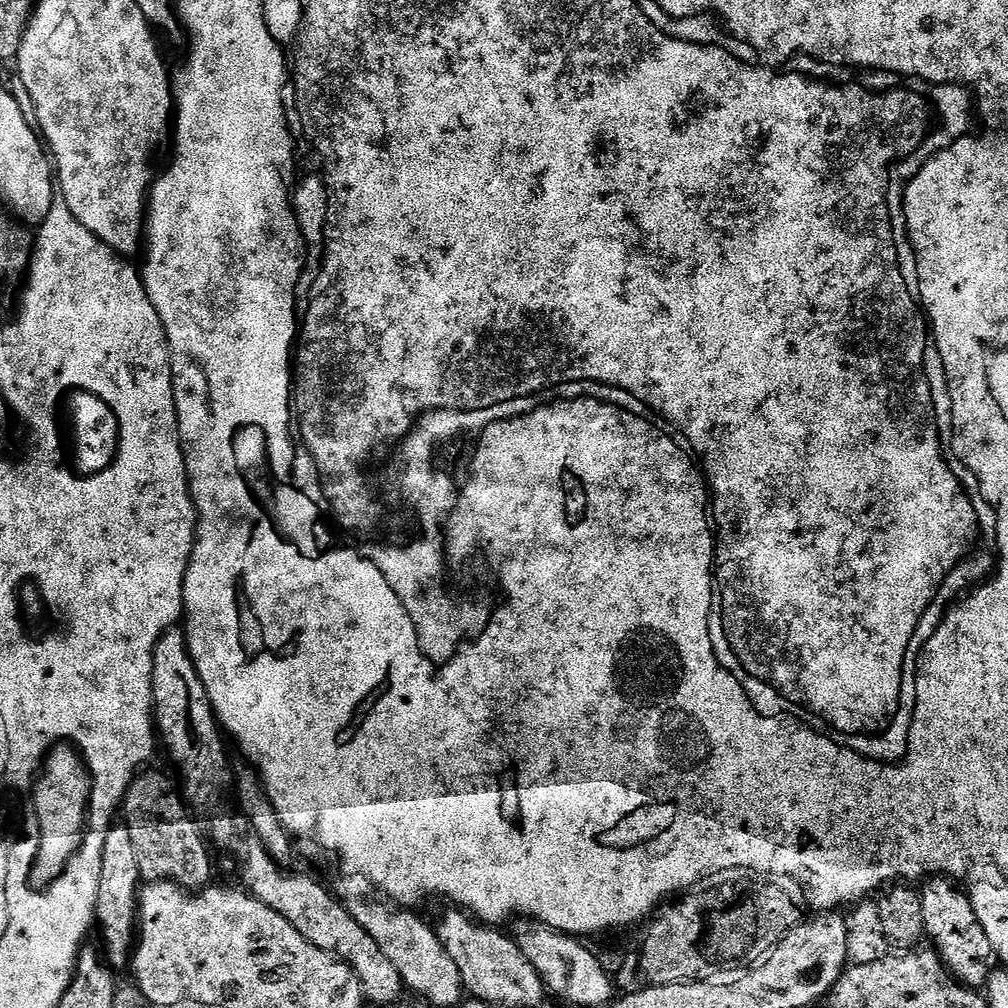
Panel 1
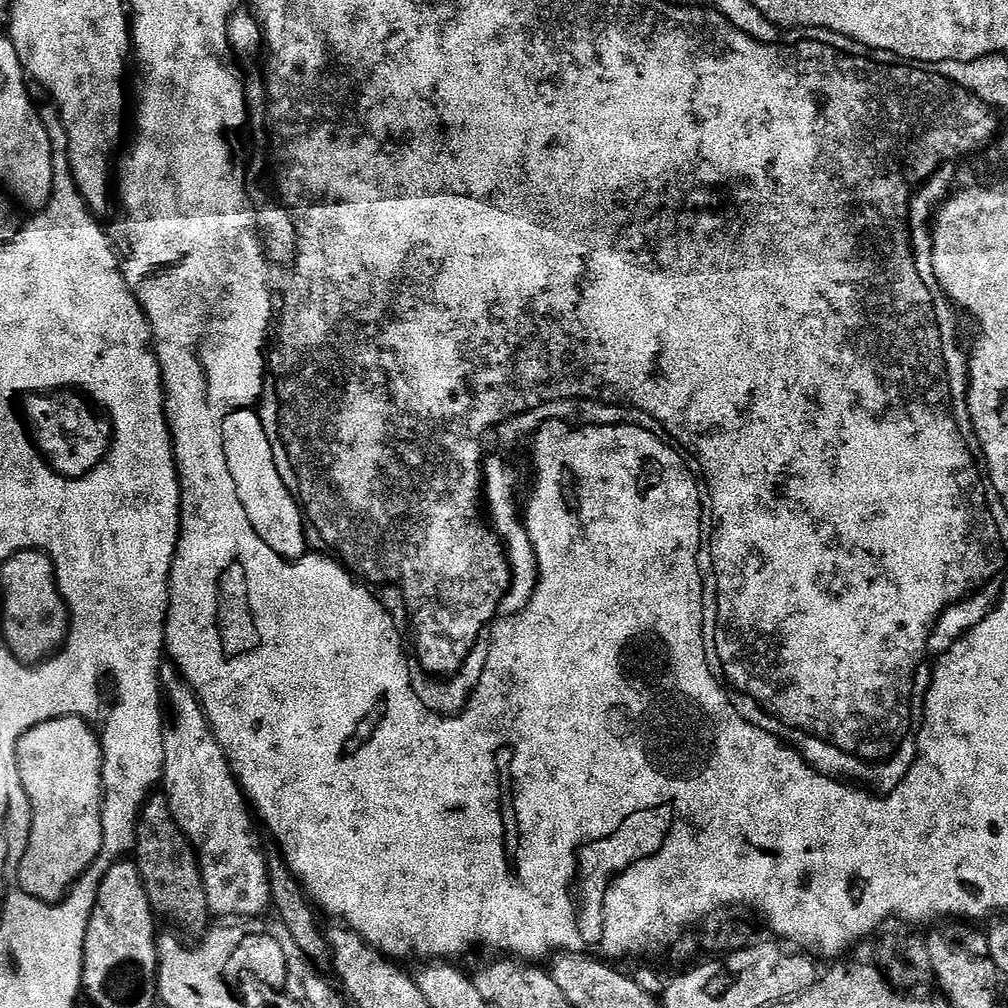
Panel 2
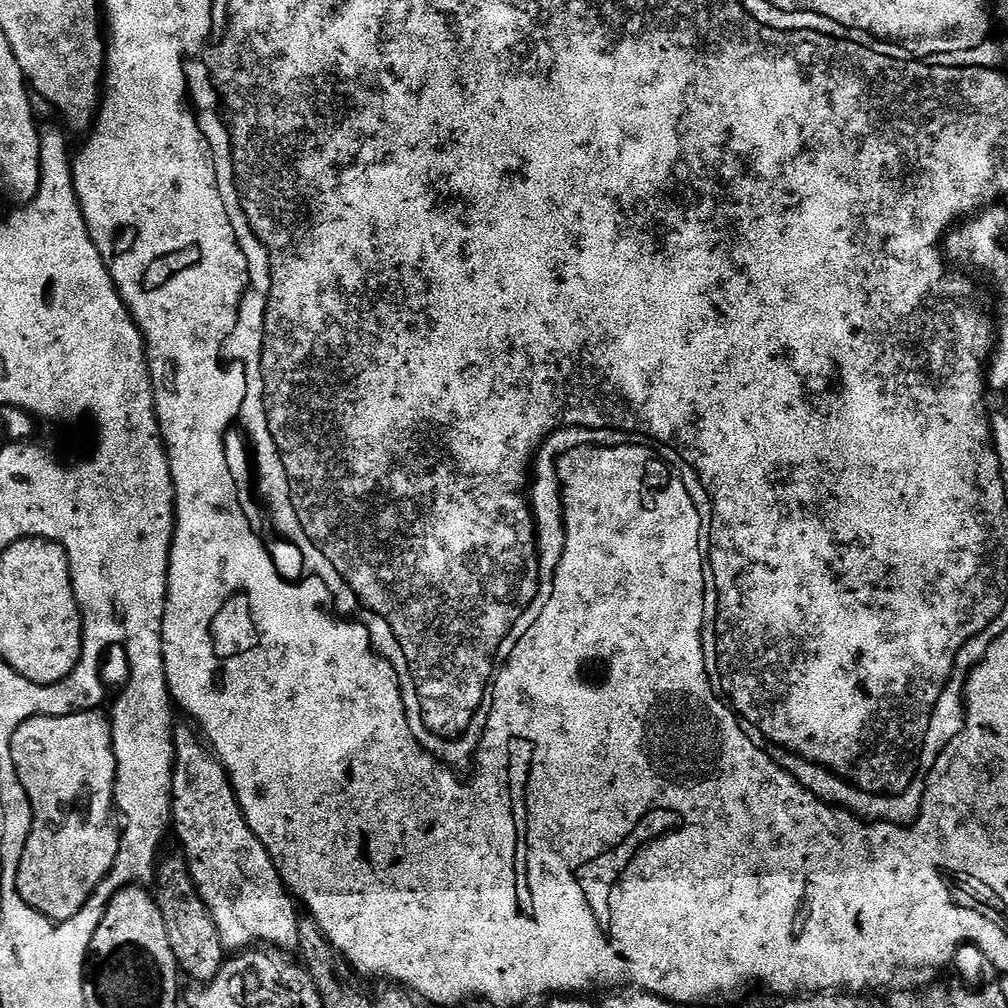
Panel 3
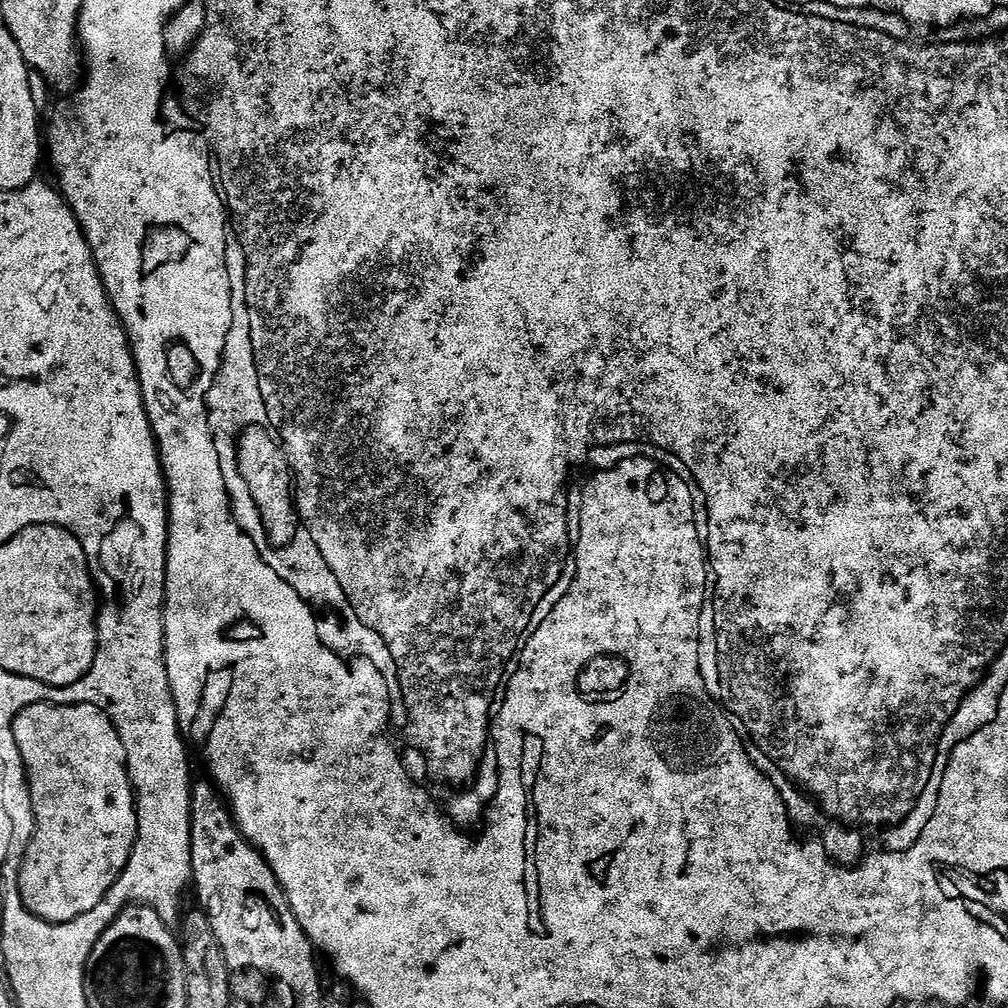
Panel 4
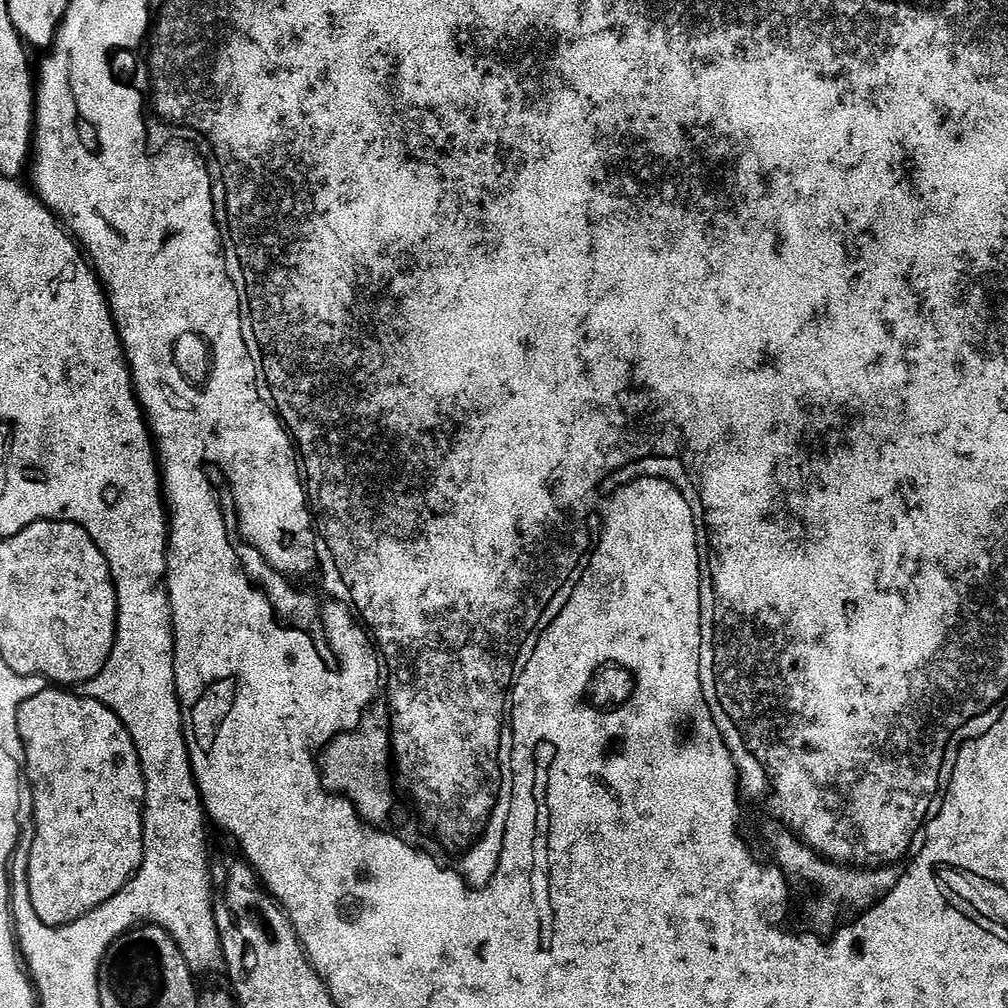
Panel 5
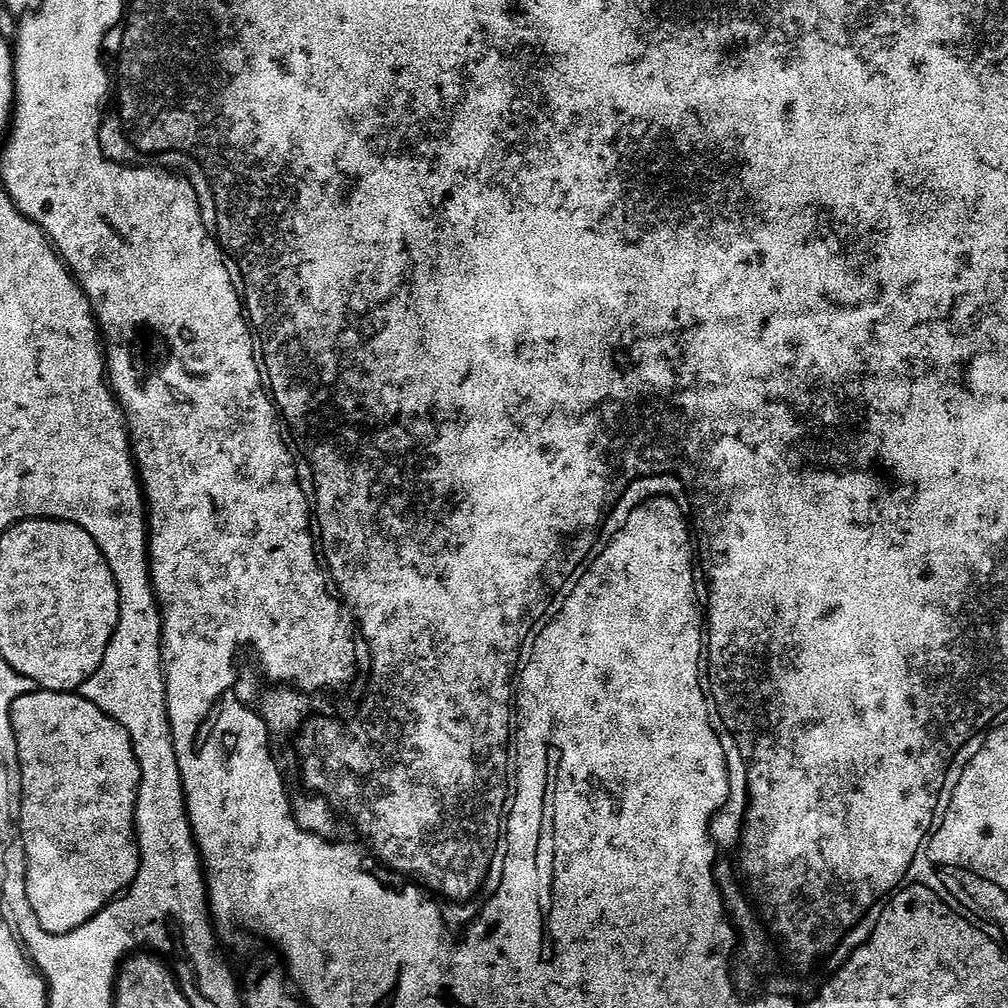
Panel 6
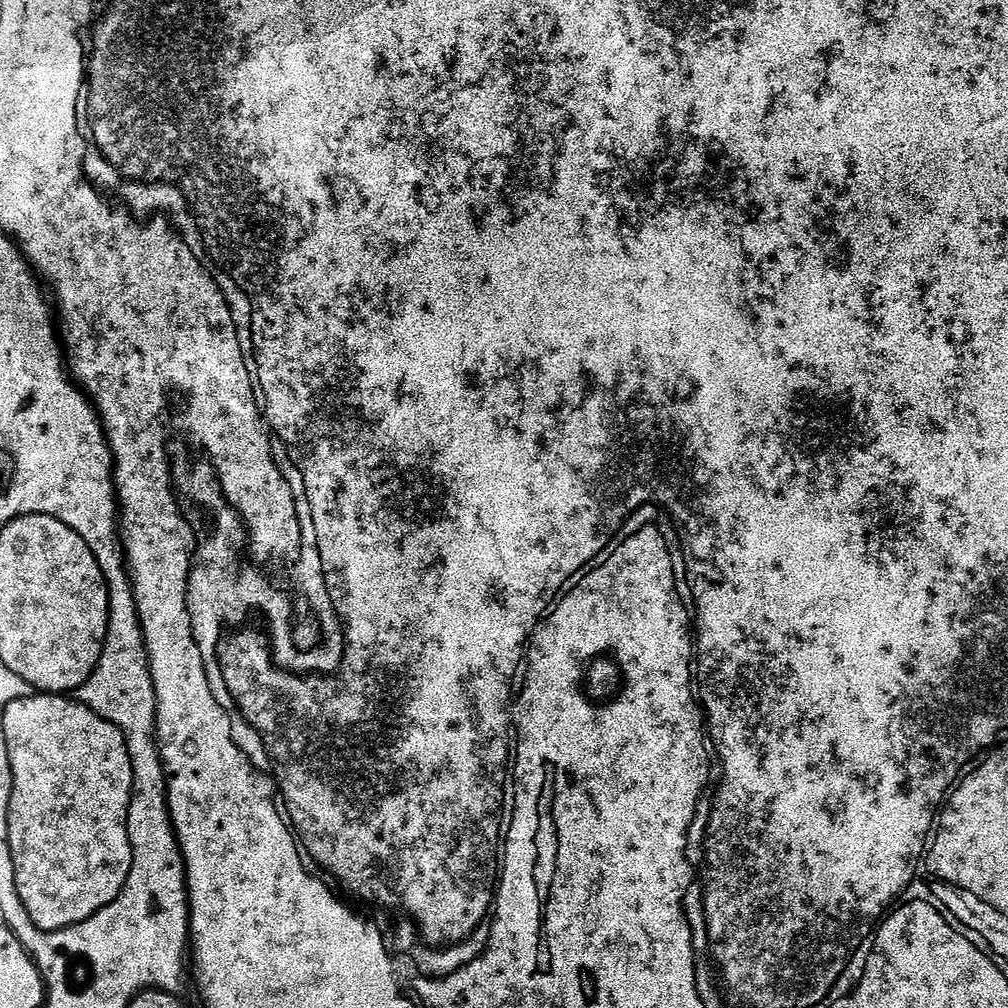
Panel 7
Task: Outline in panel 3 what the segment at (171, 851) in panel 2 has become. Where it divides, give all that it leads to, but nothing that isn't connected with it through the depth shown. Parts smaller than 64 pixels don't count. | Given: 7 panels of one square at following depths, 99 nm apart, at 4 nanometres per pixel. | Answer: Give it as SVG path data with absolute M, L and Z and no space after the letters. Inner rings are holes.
M180 854L166 856L159 861L156 870L154 895L158 910L162 910L166 934L170 937L170 950L174 950L174 958L185 977L193 976L200 980L196 982L210 981L220 973L226 959L218 926L214 926L214 918L194 882L188 861Z

